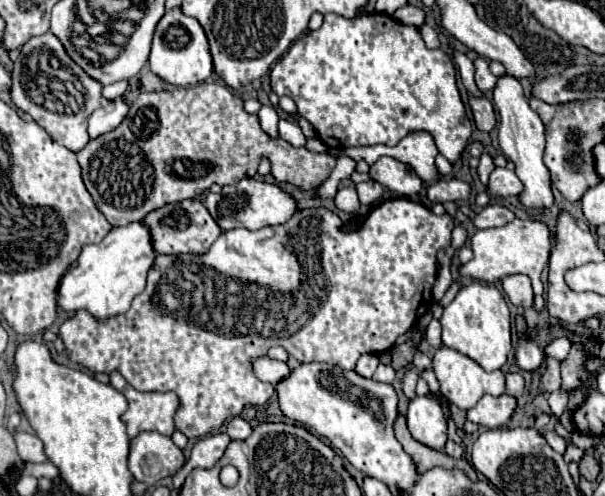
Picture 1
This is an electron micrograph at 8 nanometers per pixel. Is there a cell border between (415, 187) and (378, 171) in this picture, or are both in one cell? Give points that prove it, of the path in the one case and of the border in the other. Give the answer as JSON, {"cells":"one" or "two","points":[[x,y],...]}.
{"cells":"one","points":[[407,188]]}

